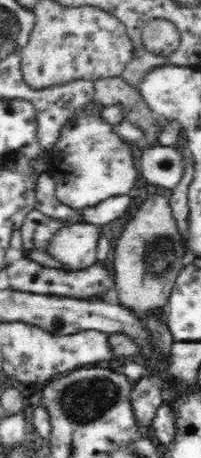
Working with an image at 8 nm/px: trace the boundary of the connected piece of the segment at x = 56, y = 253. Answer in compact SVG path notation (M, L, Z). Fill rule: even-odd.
M64 224L53 233L45 245L46 253L73 273L86 270L97 262L97 245L101 229L98 224Z

